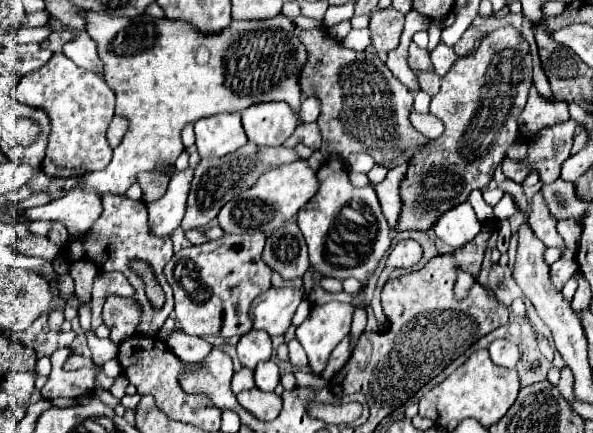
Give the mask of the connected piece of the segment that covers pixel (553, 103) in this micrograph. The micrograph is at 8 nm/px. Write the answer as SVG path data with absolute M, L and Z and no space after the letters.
M531 87L527 105L525 105L525 109L521 111L521 115L517 119L517 123L519 123L517 141L529 143L531 139L535 139L535 135L541 129L553 127L557 123L565 123L567 119L569 119L569 111L567 111L565 101L545 99L543 95L537 93L535 87Z

